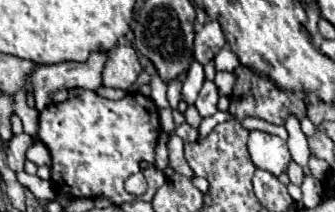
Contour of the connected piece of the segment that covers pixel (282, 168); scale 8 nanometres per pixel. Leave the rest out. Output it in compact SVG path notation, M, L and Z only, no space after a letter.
M250 131L248 151L258 169L270 171L276 177L286 173L288 163L292 161L288 145L280 137L264 131Z

